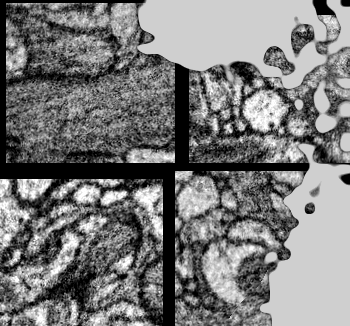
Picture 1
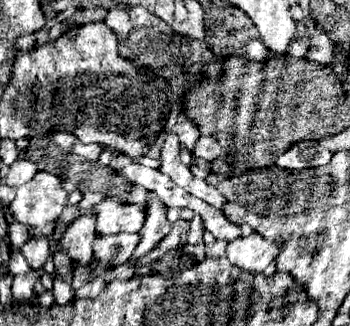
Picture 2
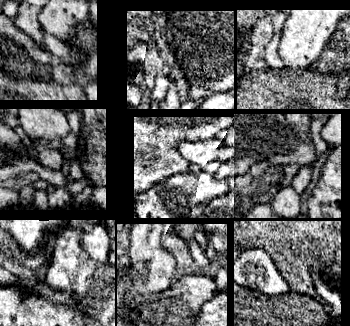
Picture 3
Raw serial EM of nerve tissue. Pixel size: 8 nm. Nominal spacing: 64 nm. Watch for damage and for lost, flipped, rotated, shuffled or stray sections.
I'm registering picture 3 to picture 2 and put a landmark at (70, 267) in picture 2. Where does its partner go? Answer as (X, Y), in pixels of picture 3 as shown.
(22, 177)

